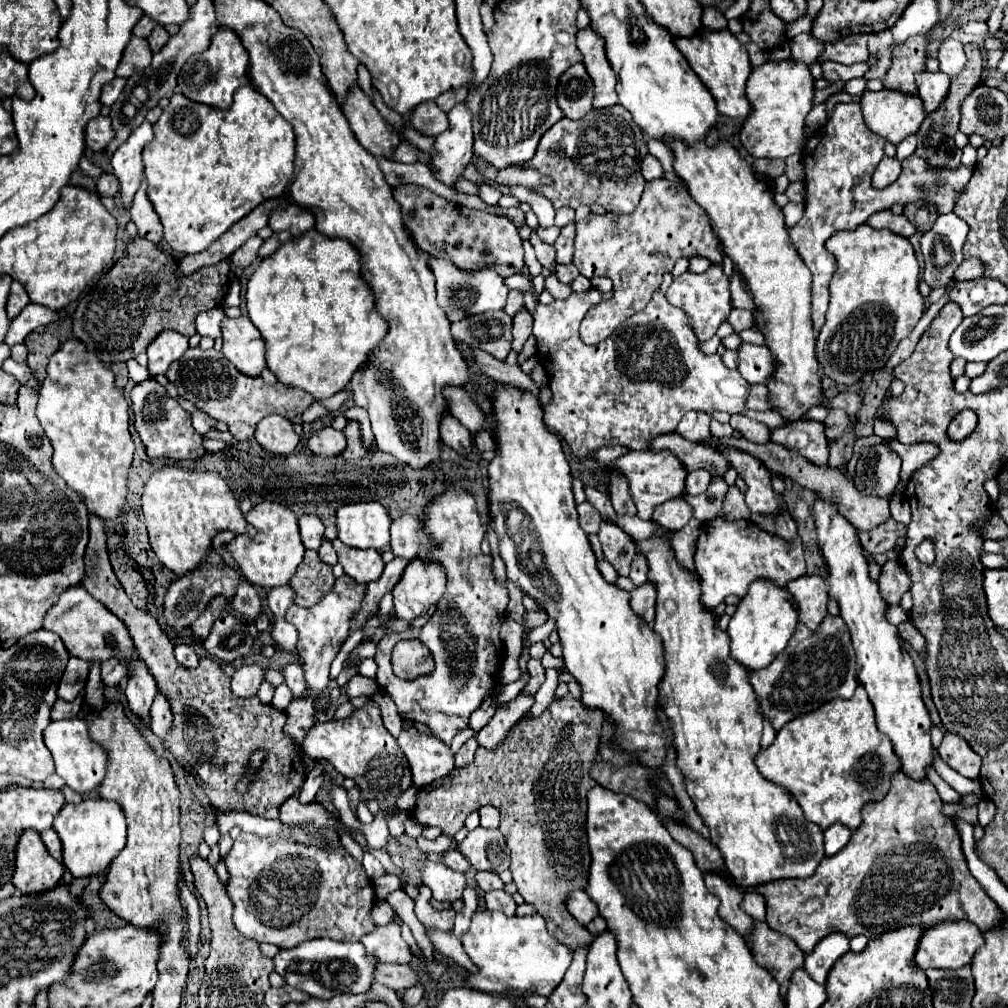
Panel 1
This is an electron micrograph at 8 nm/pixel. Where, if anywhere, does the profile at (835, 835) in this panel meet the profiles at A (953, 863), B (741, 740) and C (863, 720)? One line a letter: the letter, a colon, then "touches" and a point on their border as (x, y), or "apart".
A: touches (842, 847)
B: touches (823, 844)
C: touches (841, 823)

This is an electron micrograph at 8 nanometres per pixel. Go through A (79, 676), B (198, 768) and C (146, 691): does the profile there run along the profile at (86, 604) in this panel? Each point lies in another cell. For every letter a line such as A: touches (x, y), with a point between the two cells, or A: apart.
A: touches (81, 659)
B: touches (115, 615)
C: touches (133, 668)

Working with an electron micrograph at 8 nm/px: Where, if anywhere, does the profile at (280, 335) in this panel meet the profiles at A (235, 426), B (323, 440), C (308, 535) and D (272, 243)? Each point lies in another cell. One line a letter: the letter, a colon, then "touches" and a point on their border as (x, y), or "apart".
A: touches (298, 388)
B: apart
C: apart
D: touches (273, 252)

